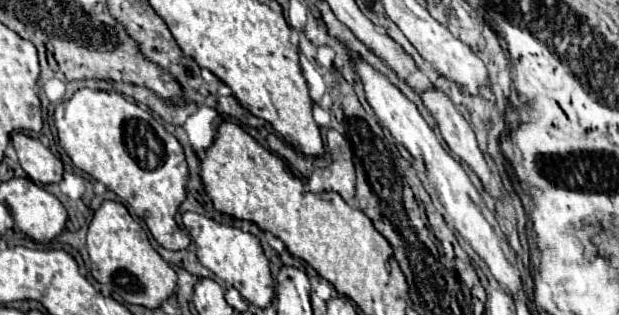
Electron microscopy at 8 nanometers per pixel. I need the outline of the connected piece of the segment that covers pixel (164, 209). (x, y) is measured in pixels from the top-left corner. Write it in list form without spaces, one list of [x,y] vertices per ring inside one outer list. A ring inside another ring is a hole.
[[[81,88],[71,100],[57,104],[53,120],[59,144],[73,164],[127,202],[165,250],[183,250],[189,246],[189,236],[175,222],[177,208],[185,200],[187,162],[177,138],[151,112],[117,92]]]

